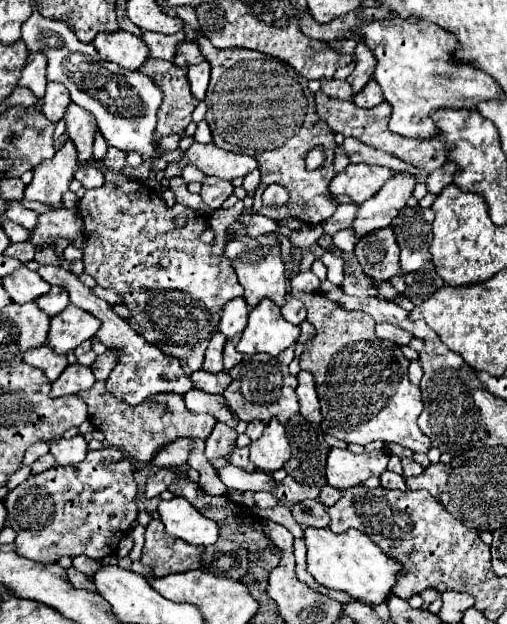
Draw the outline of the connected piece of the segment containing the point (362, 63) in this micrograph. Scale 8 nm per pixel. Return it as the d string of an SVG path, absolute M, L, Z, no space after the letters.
M363 42L357 44L355 56L357 56L357 66L355 66L353 74L347 78L347 82L349 82L351 88L353 88L353 94L357 94L357 92L363 90L363 86L371 80L373 70L375 70L375 64L377 64L373 52L371 52Z

